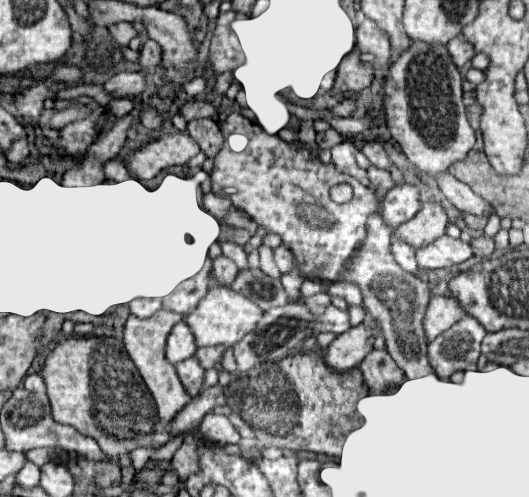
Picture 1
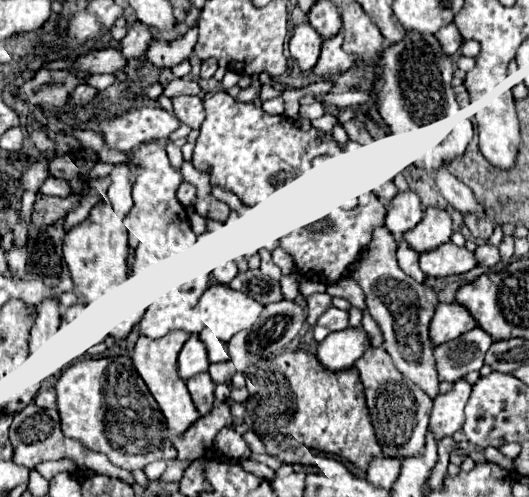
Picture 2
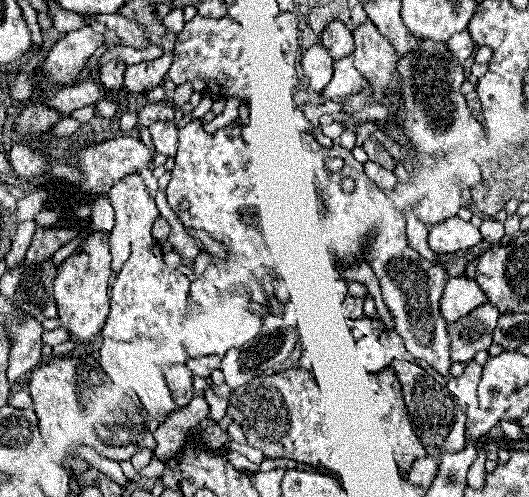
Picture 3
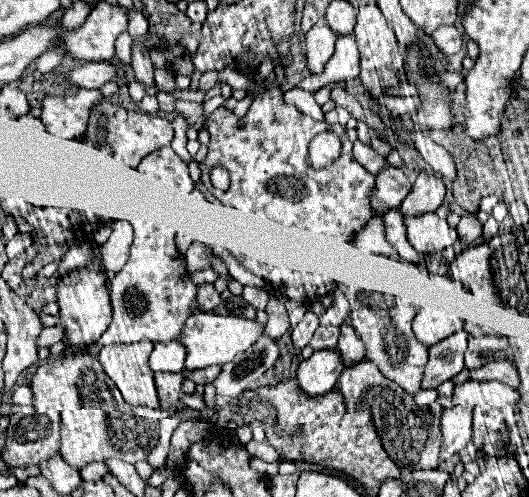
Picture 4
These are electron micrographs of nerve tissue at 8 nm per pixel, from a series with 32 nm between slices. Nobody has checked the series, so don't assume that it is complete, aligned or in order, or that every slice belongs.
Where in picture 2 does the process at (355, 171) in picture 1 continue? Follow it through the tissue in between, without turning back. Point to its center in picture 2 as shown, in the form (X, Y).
(325, 124)

